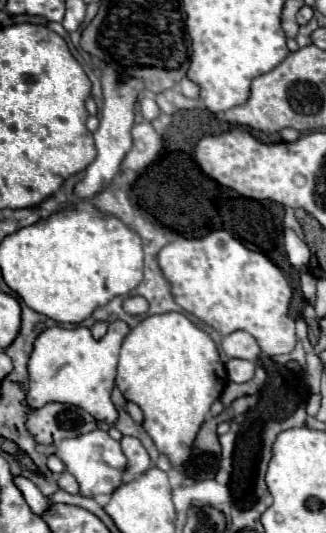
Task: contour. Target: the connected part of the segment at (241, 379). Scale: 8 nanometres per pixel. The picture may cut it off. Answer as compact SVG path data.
M230 359L226 363L226 371L228 371L228 379L234 383L246 383L254 377L254 369L256 365L252 361L242 361L242 359Z

